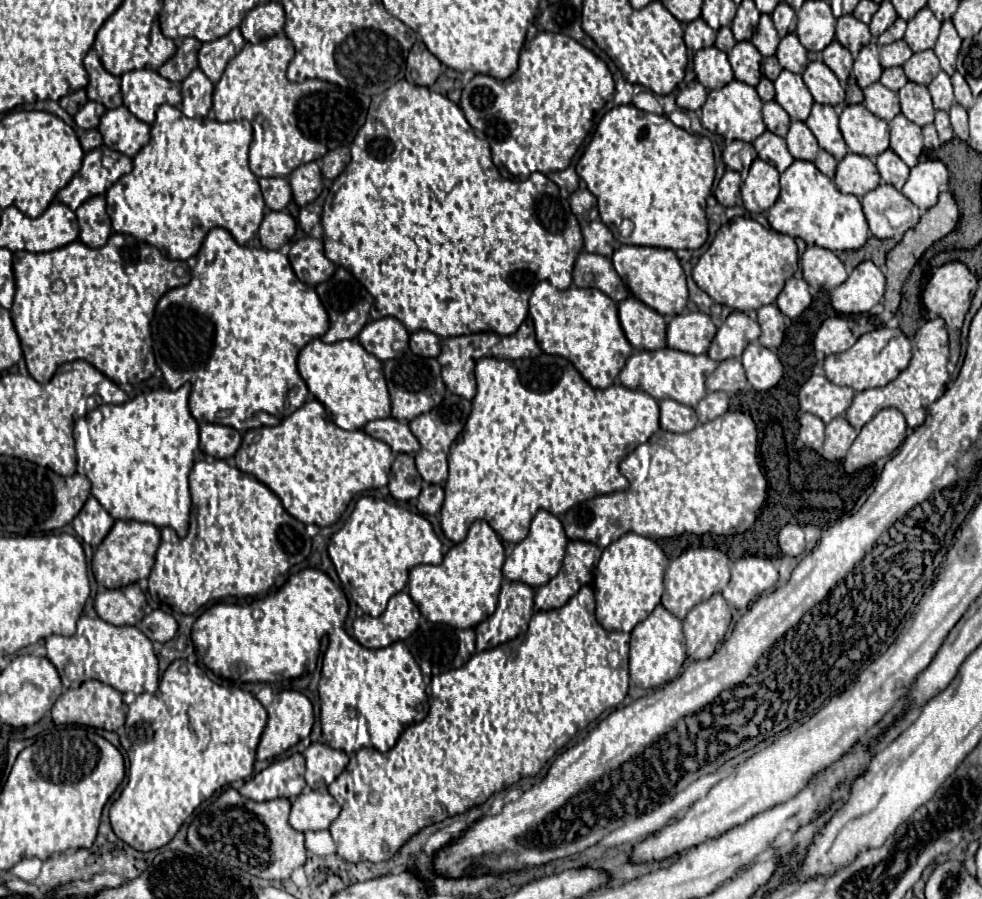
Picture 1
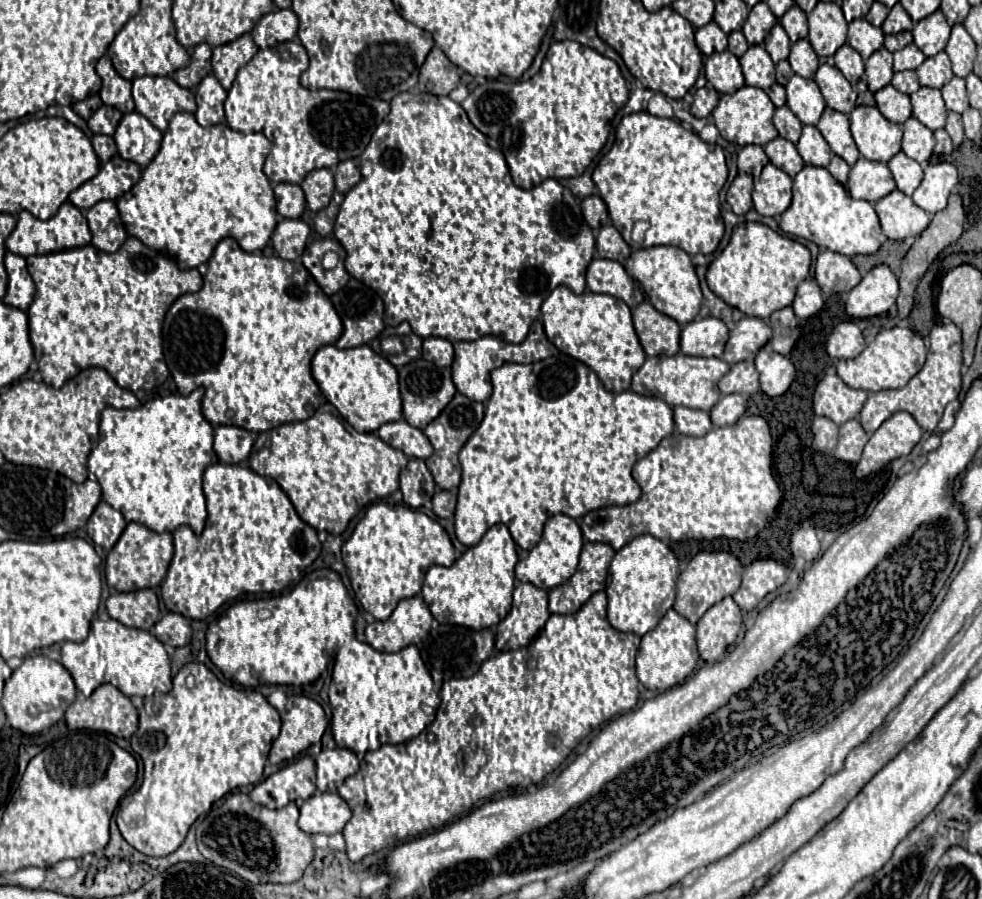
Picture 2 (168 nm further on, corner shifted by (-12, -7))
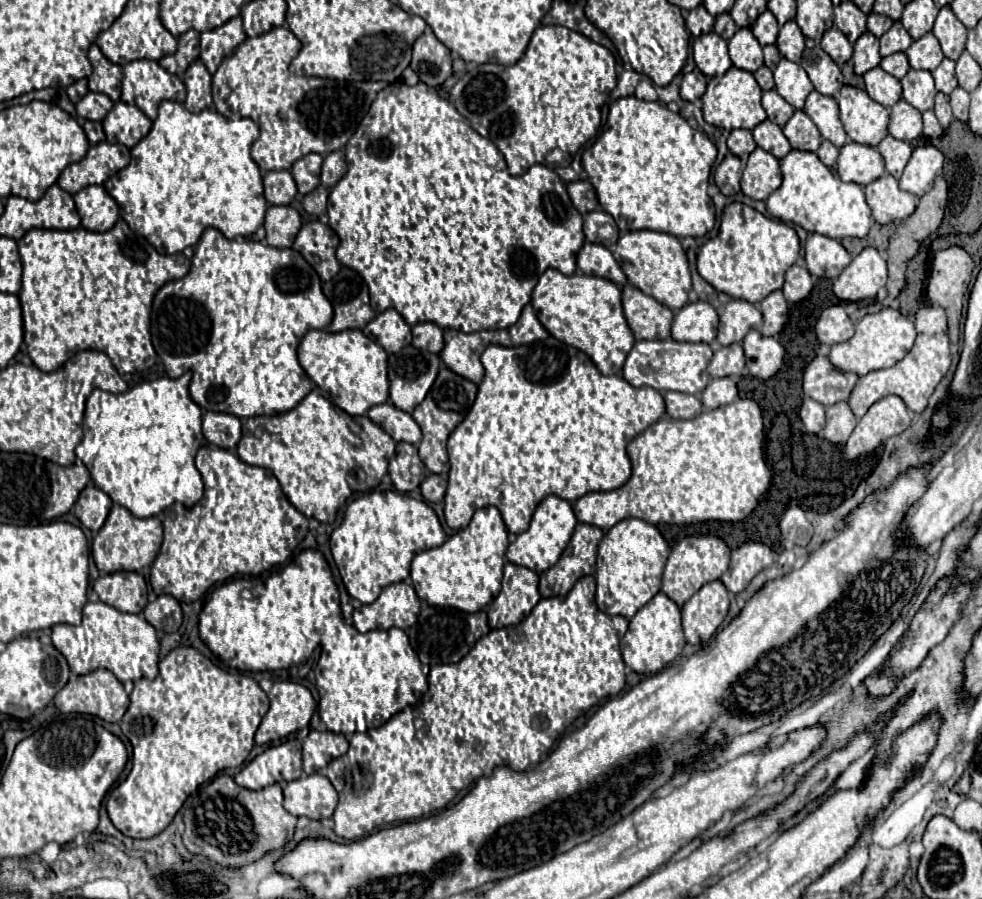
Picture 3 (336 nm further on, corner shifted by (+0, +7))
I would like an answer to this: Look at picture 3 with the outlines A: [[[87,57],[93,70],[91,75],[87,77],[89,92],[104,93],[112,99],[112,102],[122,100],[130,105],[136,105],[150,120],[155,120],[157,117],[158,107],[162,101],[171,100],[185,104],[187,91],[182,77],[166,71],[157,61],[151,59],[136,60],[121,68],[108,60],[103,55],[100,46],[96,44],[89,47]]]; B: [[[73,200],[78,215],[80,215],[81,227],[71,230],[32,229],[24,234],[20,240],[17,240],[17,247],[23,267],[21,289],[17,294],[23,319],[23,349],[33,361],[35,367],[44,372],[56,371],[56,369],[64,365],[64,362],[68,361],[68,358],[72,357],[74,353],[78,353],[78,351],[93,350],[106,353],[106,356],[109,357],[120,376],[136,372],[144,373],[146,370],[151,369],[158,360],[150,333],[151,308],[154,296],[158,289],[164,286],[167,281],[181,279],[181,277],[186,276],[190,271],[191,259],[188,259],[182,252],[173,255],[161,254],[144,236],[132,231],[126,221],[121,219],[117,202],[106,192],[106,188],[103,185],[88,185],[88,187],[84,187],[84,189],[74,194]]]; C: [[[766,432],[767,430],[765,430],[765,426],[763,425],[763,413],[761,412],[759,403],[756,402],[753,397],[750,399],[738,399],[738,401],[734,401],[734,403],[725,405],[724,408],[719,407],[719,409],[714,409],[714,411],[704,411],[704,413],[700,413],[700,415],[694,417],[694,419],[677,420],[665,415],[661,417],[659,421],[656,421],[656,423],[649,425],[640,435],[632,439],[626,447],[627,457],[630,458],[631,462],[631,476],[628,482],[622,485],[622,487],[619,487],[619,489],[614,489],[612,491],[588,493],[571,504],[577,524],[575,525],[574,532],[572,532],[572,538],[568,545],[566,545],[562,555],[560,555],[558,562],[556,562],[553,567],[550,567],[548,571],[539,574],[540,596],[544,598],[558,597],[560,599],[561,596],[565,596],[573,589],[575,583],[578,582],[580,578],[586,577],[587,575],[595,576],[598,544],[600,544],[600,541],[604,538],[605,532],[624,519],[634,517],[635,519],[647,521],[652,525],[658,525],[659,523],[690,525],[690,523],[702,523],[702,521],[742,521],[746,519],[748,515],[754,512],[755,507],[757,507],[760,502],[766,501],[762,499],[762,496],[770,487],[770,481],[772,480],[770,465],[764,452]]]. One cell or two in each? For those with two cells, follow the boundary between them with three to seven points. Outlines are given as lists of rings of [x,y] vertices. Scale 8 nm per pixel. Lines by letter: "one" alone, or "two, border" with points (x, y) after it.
A: two, border (122, 68), (121, 84), (121, 99)
B: two, border (120, 218), (104, 232), (92, 231), (83, 226), (81, 227)
C: two, border (577, 522), (594, 524), (604, 532)

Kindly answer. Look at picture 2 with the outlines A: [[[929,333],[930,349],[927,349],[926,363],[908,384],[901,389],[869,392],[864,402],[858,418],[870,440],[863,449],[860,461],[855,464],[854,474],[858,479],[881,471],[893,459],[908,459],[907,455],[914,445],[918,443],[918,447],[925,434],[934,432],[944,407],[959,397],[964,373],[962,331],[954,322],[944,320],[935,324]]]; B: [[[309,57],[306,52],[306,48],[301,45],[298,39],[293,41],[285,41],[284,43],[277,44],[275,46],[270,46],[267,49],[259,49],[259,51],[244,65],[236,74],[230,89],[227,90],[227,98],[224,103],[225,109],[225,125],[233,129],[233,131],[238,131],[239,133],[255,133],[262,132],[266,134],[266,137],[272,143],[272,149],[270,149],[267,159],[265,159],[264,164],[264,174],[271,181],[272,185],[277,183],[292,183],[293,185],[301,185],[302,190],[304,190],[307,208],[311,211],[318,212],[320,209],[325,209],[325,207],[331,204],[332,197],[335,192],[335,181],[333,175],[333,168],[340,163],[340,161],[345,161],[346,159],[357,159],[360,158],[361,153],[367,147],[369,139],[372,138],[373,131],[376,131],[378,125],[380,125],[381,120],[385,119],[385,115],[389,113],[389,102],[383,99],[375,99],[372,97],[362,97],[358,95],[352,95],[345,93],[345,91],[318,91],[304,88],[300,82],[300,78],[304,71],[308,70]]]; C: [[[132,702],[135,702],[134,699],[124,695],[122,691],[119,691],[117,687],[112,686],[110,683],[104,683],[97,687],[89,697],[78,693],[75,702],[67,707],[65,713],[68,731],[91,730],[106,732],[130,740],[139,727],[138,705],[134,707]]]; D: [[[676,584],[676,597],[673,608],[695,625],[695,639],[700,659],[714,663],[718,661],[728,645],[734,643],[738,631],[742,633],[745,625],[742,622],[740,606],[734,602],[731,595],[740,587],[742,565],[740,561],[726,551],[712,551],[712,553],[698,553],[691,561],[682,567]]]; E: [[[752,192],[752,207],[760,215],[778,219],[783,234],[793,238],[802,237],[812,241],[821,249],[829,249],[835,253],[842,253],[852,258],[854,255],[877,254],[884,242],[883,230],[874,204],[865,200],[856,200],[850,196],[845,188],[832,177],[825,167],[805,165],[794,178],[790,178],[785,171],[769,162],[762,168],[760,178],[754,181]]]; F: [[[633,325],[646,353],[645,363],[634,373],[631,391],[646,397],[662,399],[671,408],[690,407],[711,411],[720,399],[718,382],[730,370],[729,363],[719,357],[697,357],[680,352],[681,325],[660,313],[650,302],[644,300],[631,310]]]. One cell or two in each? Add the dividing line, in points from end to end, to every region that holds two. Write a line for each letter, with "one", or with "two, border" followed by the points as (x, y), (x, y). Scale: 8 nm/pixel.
A: two, border (924, 434), (916, 421), (905, 410), (898, 410), (870, 436)
B: two, border (331, 169), (329, 167), (315, 168), (301, 181), (301, 184)
C: one
D: two, border (730, 596), (726, 595), (713, 604), (698, 619), (695, 625)
E: two, border (793, 178), (791, 201), (778, 218)
F: two, border (679, 352), (671, 355), (646, 356)

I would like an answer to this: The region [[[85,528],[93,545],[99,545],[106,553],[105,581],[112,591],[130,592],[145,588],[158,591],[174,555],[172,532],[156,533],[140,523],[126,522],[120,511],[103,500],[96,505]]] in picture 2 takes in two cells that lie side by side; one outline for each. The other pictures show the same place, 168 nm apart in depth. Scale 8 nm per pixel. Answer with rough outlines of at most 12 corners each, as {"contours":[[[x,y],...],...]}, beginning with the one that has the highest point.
{"contours":[[[101,500],[85,528],[107,553],[126,525],[122,513]],[[127,522],[104,557],[115,592],[158,591],[172,532]]]}

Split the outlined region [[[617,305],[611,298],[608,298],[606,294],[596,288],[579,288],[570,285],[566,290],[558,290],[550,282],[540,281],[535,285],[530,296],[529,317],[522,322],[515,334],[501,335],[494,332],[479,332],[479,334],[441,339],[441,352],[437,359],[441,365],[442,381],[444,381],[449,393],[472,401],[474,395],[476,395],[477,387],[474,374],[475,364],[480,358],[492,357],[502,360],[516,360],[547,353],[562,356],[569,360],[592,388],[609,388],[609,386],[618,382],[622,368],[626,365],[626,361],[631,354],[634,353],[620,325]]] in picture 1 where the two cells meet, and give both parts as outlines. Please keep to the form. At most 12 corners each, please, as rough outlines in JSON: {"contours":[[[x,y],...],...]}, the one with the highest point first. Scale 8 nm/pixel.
{"contours":[[[540,281],[529,317],[543,353],[592,388],[634,353],[596,288]],[[531,317],[515,334],[441,339],[437,359],[449,393],[472,401],[480,358],[543,353]]]}

